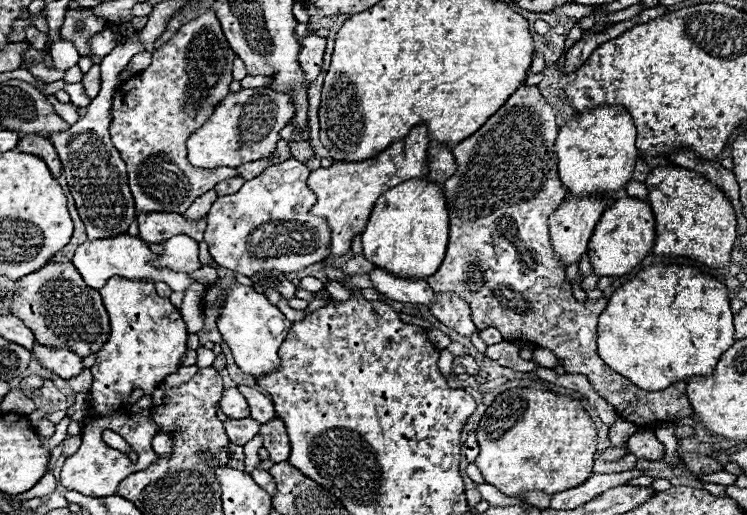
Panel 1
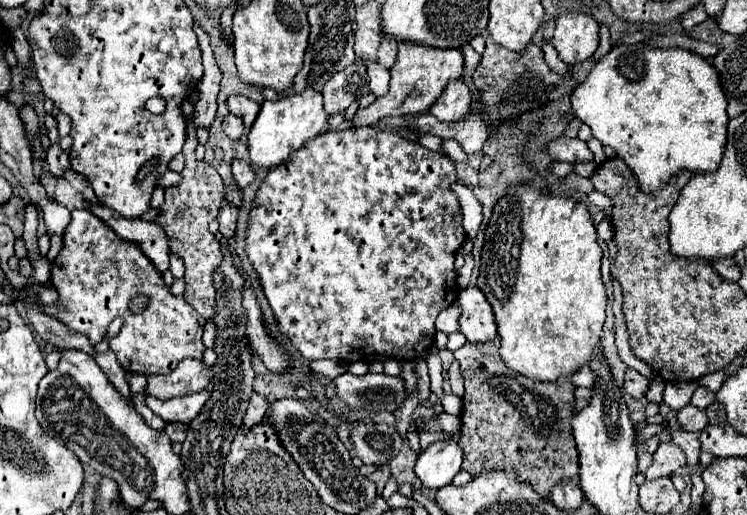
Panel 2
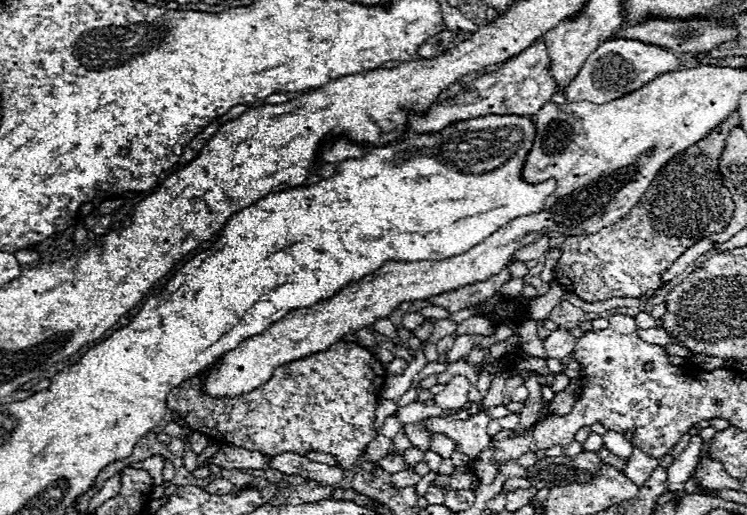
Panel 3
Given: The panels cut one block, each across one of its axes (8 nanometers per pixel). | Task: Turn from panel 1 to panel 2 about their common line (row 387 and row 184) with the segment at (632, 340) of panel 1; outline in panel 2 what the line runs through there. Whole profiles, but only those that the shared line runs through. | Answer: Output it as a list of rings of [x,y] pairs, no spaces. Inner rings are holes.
[[[644,44],[614,46],[572,92],[572,108],[576,116],[592,128],[592,136],[598,138],[602,146],[610,146],[616,156],[626,162],[644,194],[660,192],[680,170],[698,174],[714,172],[720,166],[730,120],[726,114],[726,98],[716,70],[712,70],[706,58],[694,52],[682,48],[652,50]]]

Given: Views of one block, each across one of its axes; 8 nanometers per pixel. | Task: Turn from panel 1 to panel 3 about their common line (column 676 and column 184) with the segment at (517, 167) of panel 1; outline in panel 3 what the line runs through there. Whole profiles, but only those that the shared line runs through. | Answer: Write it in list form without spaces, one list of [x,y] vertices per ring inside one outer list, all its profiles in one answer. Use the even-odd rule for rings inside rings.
[[[336,342],[332,348],[324,352],[316,352],[308,358],[294,360],[286,366],[278,366],[274,370],[274,376],[250,394],[242,394],[238,398],[212,398],[200,392],[202,376],[194,376],[186,380],[186,384],[172,388],[166,404],[170,410],[182,414],[190,428],[222,444],[242,446],[246,450],[262,452],[266,456],[276,456],[282,452],[296,452],[304,456],[310,450],[324,452],[336,458],[340,470],[350,470],[356,466],[358,456],[368,446],[368,442],[372,442],[372,438],[376,436],[372,424],[384,380],[386,368],[380,360],[376,360],[376,356],[370,350],[356,342]]]

